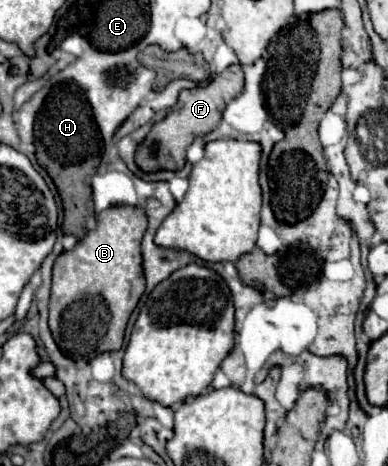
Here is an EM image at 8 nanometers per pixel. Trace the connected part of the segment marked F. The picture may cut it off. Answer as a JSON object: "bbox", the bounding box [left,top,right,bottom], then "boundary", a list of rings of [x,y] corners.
{"bbox":[135,63,243,173],"boundary":[[[239,63],[227,67],[223,73],[215,75],[211,79],[211,83],[207,85],[199,85],[193,89],[185,89],[179,95],[177,105],[173,107],[173,113],[167,115],[163,121],[155,123],[151,127],[151,131],[147,133],[147,137],[141,141],[141,145],[137,145],[135,151],[135,163],[143,173],[157,173],[157,171],[179,171],[185,165],[185,151],[187,147],[197,139],[207,135],[209,131],[213,131],[219,121],[221,121],[221,113],[227,107],[227,103],[231,103],[243,89],[243,67]]]}

